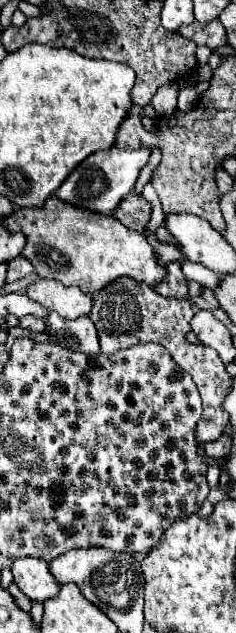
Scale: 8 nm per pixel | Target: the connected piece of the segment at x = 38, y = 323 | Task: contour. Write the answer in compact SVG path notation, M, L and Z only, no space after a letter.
M26 315L26 317L18 319L18 327L24 327L24 329L36 331L36 333L42 333L42 331L46 329L46 323L44 323L44 319L40 319L40 317L34 317L34 315Z

